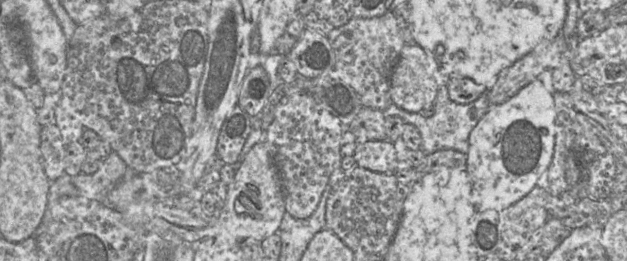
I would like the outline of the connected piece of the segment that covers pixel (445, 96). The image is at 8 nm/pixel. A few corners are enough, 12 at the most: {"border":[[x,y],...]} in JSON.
{"border":[[441,84],[431,116],[390,103],[385,116],[414,125],[426,155],[467,154],[470,133],[487,112],[486,93],[469,104]]}

